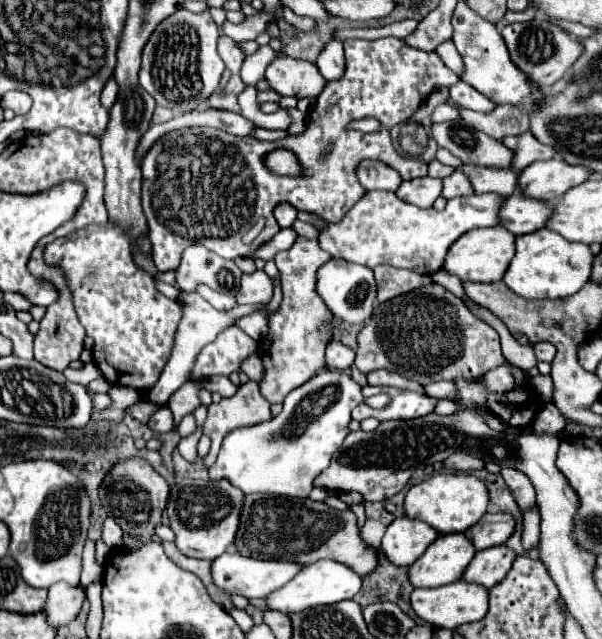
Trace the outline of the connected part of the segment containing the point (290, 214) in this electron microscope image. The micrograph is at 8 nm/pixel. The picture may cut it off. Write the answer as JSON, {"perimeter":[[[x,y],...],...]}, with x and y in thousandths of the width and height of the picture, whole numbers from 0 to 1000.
{"perimeter":[[[467,318],[467,321],[457,324],[457,343],[460,343],[460,349],[463,349],[467,358],[477,358],[493,343],[493,327],[480,324],[477,318]]]}

